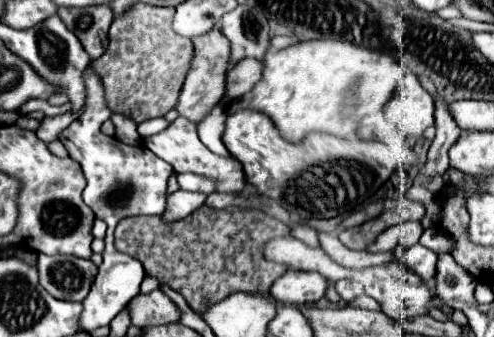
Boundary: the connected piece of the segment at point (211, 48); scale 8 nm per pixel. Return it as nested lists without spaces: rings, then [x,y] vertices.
[[[219,27],[211,29],[211,33],[193,37],[193,45],[195,45],[195,59],[191,63],[189,75],[185,79],[185,85],[181,89],[179,95],[179,103],[177,103],[177,111],[181,117],[197,123],[199,119],[203,119],[207,115],[207,111],[221,101],[223,91],[225,91],[225,73],[227,73],[227,61],[231,59],[231,51],[229,51],[229,41],[227,37],[223,37],[223,31]]]

